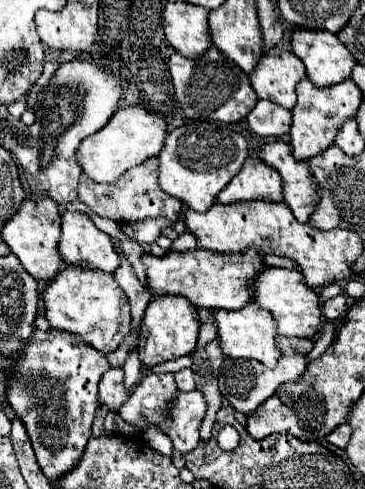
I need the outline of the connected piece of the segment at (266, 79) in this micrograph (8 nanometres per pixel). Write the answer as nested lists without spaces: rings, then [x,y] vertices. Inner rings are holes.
[[[275,45],[263,53],[249,81],[259,99],[275,101],[287,109],[295,105],[295,85],[305,77],[305,67],[289,49]]]

